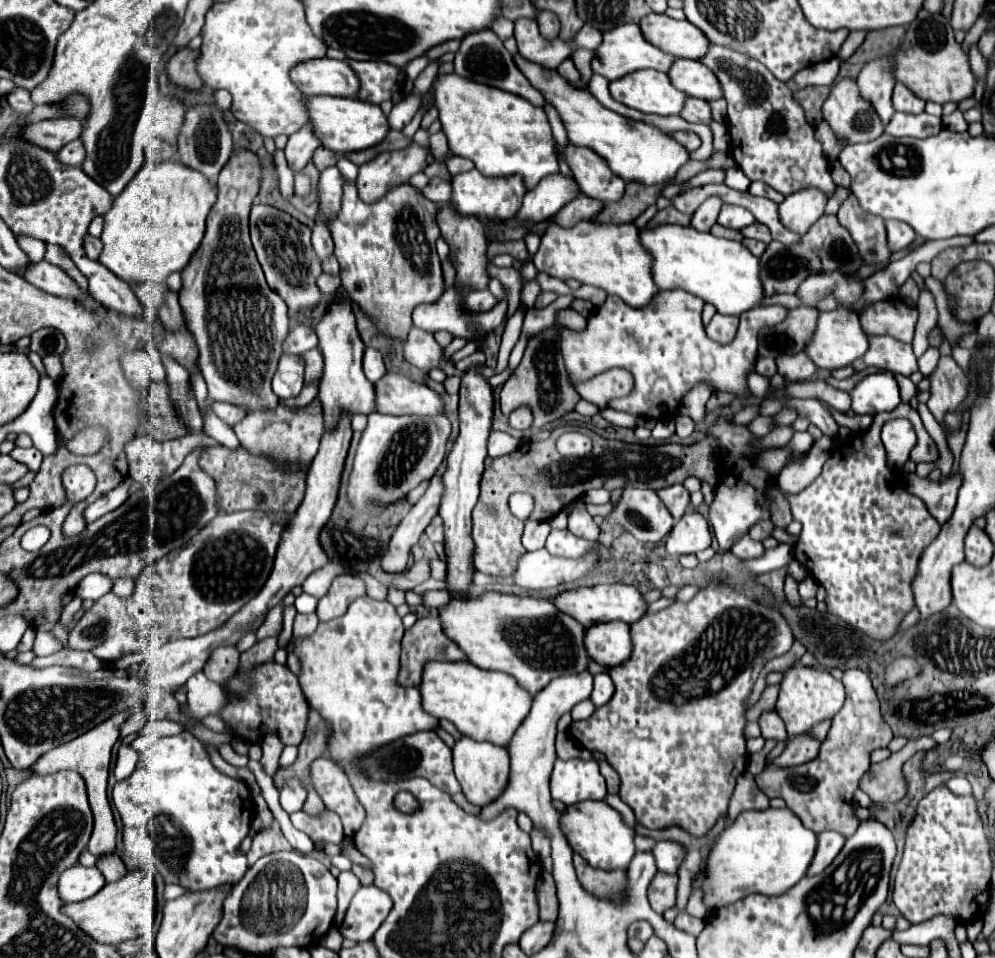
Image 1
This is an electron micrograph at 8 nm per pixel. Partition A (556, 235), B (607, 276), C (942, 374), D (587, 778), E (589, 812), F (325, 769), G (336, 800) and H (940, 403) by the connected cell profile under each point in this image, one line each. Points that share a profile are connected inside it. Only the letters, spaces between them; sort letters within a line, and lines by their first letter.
A B
C H
D
E
F G

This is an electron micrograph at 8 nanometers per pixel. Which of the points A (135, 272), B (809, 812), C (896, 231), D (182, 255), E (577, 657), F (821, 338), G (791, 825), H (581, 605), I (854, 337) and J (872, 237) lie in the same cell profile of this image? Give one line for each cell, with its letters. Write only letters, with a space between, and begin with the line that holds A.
A D
B
C
E
F I
G
H
J

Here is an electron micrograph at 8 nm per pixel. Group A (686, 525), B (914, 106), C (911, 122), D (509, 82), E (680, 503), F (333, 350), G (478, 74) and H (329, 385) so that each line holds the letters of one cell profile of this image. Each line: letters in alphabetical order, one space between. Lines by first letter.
A
B
C
D G
E
F H

